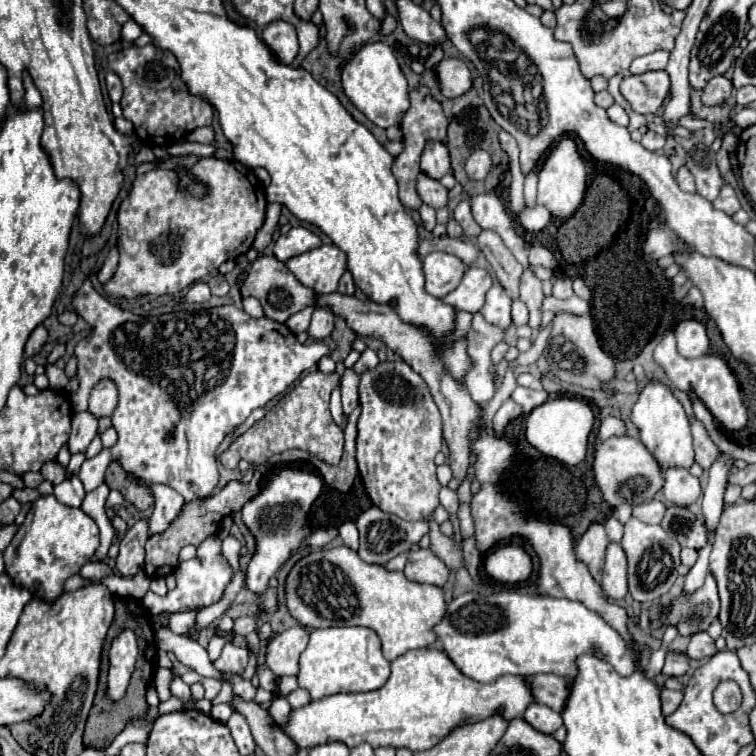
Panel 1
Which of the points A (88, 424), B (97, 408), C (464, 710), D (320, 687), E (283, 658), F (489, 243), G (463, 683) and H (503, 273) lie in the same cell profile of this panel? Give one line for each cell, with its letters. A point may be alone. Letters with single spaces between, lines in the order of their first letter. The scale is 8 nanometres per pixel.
A
B
C G
D
E
F H

